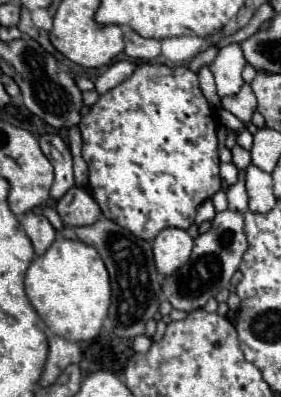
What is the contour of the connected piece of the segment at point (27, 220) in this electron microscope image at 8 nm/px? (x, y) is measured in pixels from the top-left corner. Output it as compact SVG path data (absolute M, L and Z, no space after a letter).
M26 212L24 216L20 216L20 224L26 230L28 238L32 240L34 252L38 256L42 256L56 238L54 226L48 222L48 218L44 214L34 214L34 212Z

